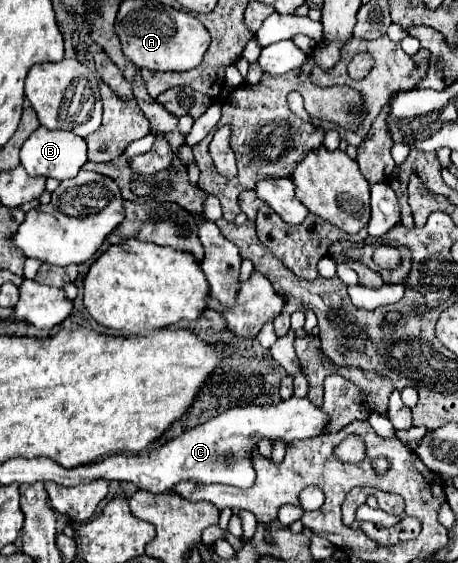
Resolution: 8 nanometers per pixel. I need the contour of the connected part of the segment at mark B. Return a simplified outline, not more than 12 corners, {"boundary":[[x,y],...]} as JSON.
{"boundary":[[38,127],[22,145],[30,175],[70,179],[88,161],[86,141]]}

